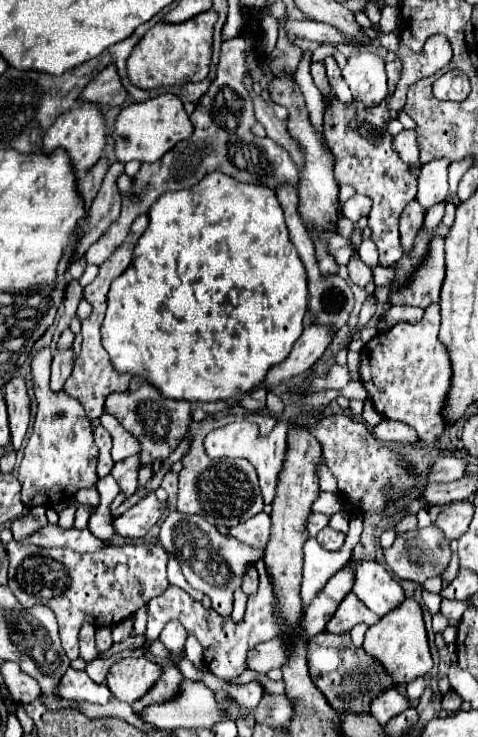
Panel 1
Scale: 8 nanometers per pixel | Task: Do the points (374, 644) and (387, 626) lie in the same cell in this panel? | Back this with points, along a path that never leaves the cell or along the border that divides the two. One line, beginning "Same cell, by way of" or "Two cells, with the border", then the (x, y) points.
Same cell, by way of (379, 644)

